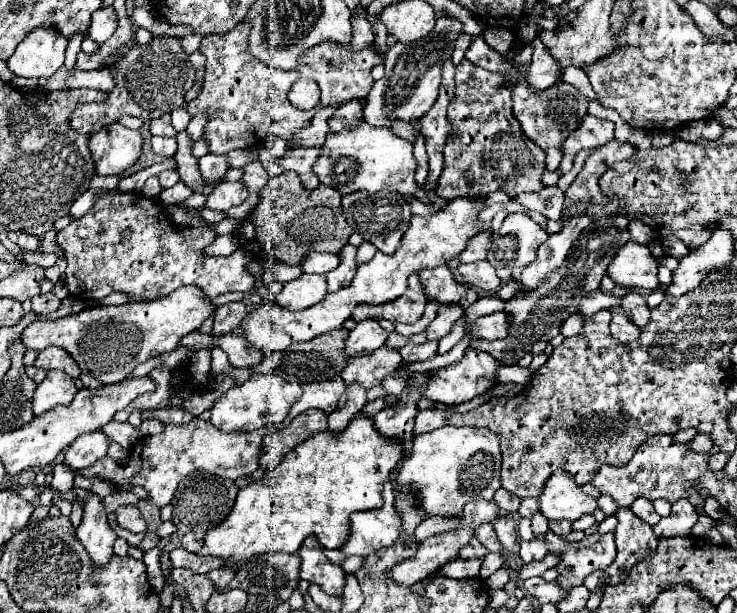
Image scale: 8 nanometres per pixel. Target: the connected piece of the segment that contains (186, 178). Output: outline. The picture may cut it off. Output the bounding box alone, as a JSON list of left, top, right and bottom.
[175,132,205,194]

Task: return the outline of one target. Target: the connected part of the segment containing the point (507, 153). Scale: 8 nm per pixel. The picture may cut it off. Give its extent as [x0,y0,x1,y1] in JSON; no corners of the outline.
[435,60,547,200]

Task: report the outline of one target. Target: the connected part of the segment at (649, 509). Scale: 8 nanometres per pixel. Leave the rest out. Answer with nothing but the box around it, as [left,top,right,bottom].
[631,498,659,526]

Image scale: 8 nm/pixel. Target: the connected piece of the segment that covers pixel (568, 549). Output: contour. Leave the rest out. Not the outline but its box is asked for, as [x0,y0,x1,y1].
[545,530,615,590]

